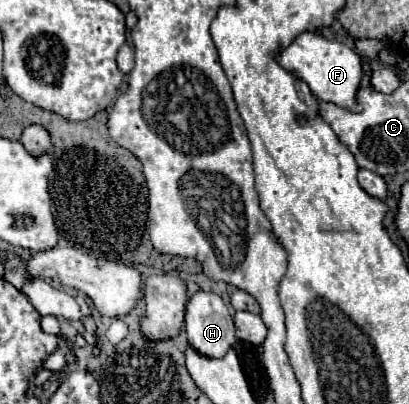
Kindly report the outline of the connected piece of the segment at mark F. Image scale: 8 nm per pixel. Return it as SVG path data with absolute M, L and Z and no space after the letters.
M302 33L300 37L294 39L294 43L290 47L280 51L278 63L284 69L298 75L300 79L304 79L320 101L334 103L334 105L354 111L354 113L362 111L362 107L356 99L356 95L360 91L360 83L362 83L362 61L360 61L360 55L356 51L348 49L344 43L324 39L316 33Z

